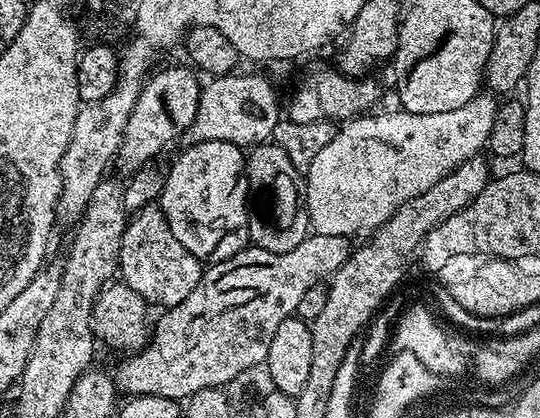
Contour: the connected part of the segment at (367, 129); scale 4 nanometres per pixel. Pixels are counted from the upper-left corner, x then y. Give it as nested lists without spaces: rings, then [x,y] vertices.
[[[481,92],[466,105],[445,114],[411,114],[398,110],[362,114],[344,121],[331,142],[315,154],[305,173],[303,191],[310,229],[319,236],[335,234],[350,238],[356,238],[360,232],[376,232],[379,226],[391,219],[399,206],[423,194],[435,186],[439,178],[445,177],[471,157],[480,155],[488,147],[497,106],[494,95]]]

